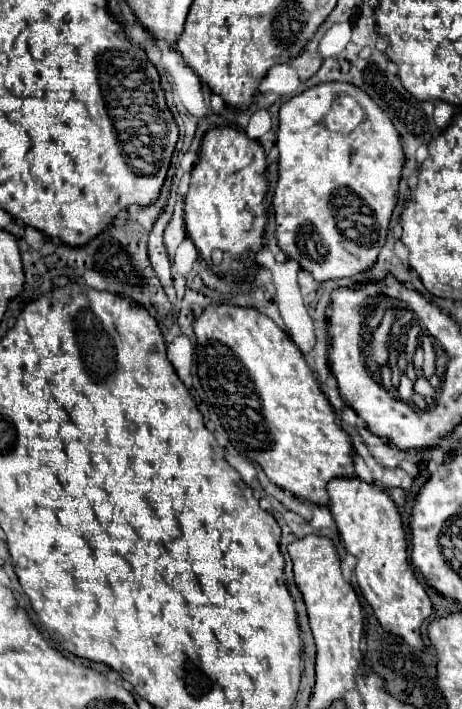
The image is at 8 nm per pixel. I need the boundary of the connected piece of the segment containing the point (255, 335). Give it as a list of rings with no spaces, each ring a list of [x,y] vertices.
[[[226,304],[208,306],[204,314],[196,318],[194,332],[198,338],[198,378],[220,424],[230,436],[232,446],[248,460],[260,464],[276,486],[316,506],[328,506],[326,482],[332,478],[356,476],[352,460],[354,446],[348,432],[340,426],[334,408],[320,392],[310,366],[292,338],[262,312],[252,308],[232,308]]]

